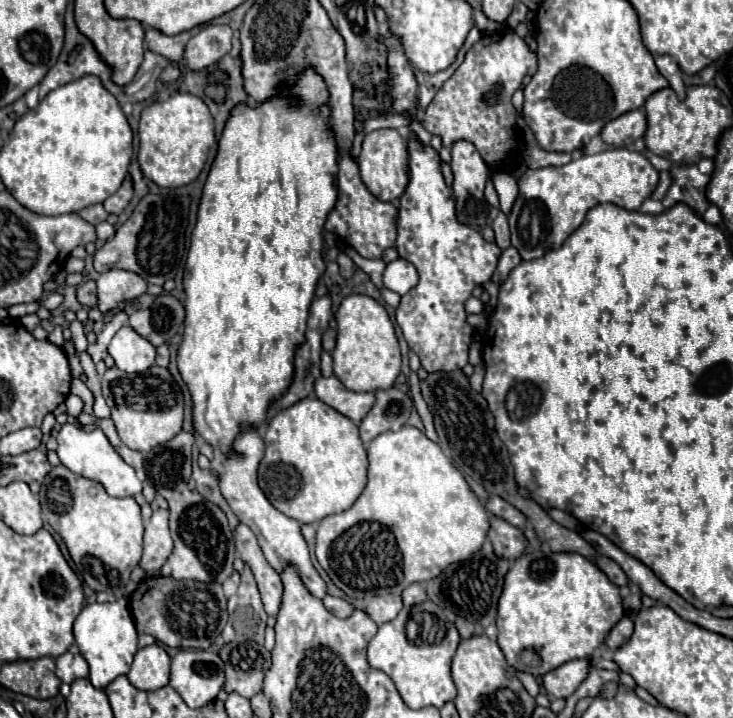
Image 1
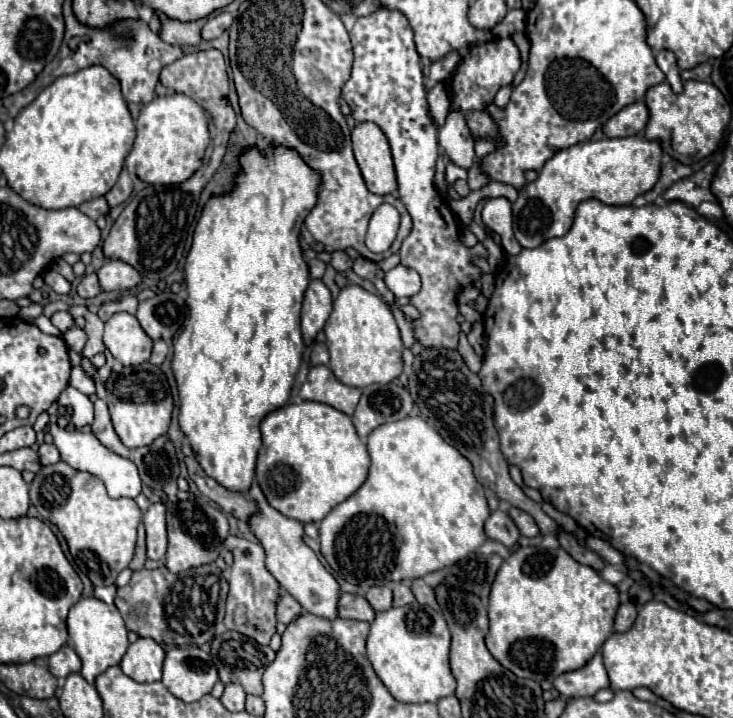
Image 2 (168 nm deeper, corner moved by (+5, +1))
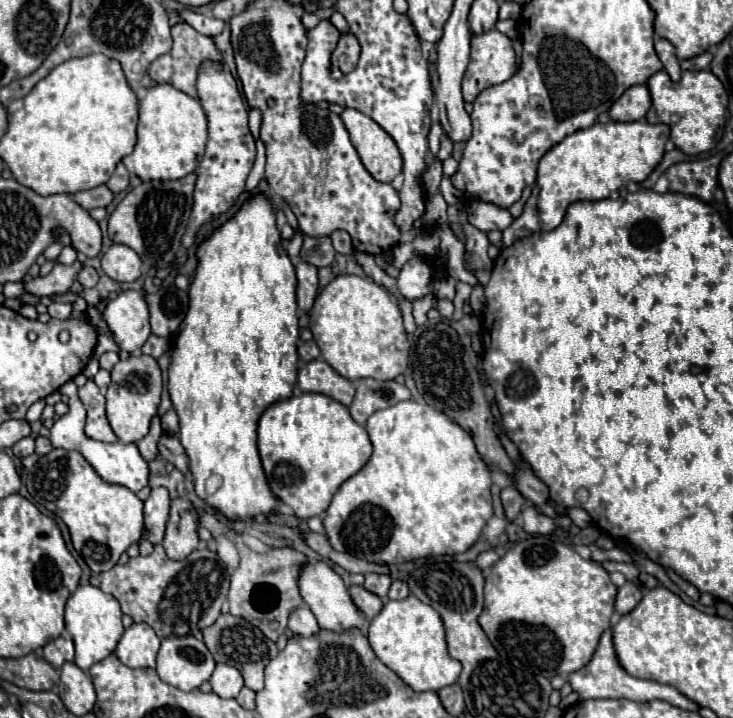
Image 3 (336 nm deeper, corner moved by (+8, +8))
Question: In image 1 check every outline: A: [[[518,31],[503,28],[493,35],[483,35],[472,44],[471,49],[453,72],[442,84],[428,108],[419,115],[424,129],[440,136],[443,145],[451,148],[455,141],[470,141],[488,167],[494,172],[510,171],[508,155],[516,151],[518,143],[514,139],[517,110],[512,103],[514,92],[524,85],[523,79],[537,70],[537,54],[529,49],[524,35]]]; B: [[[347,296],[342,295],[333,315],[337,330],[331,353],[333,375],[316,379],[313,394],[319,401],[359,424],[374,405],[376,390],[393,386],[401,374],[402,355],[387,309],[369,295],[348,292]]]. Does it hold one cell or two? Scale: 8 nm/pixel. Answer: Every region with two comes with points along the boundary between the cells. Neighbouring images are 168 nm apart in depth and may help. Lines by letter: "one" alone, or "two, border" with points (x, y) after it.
A: one
B: two, border (333, 375), (351, 390), (374, 392)

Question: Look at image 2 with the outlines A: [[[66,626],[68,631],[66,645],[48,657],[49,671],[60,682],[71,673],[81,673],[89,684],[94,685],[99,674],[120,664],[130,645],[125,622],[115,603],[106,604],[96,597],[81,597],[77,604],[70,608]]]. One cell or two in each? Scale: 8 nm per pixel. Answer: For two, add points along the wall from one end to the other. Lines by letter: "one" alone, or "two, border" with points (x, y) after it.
A: two, border (66, 645), (80, 659), (80, 672)

